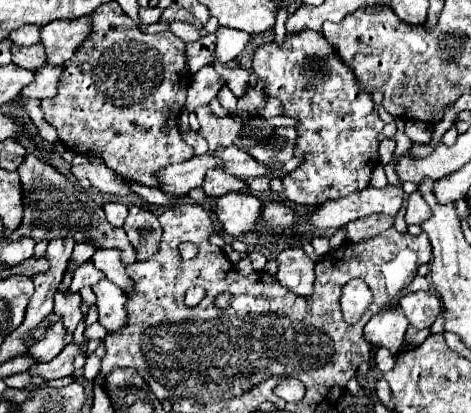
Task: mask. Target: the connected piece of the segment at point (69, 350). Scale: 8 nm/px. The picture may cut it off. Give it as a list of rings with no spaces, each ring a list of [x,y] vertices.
[[[71,342],[67,348],[63,348],[63,352],[49,360],[47,364],[35,364],[31,368],[31,376],[43,376],[45,380],[57,380],[57,378],[65,378],[65,376],[71,376],[75,370],[73,370],[73,358],[79,354],[79,344],[77,342]]]

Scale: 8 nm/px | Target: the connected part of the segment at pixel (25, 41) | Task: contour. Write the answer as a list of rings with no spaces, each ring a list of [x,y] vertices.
[[[21,26],[21,28],[13,30],[9,34],[9,38],[15,44],[19,44],[19,46],[31,46],[31,44],[39,42],[39,28],[35,28],[35,26]]]

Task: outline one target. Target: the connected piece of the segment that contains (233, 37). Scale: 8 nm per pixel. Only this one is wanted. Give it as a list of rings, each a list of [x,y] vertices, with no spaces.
[[[217,28],[215,36],[217,36],[215,60],[221,62],[221,64],[235,60],[251,38],[247,32],[239,32],[239,30],[233,30],[233,28]]]

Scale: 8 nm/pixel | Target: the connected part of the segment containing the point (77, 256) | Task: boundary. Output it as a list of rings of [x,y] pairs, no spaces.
[[[75,242],[75,250],[73,250],[73,256],[71,256],[71,262],[75,266],[81,266],[81,264],[89,262],[95,252],[97,252],[95,242]]]

